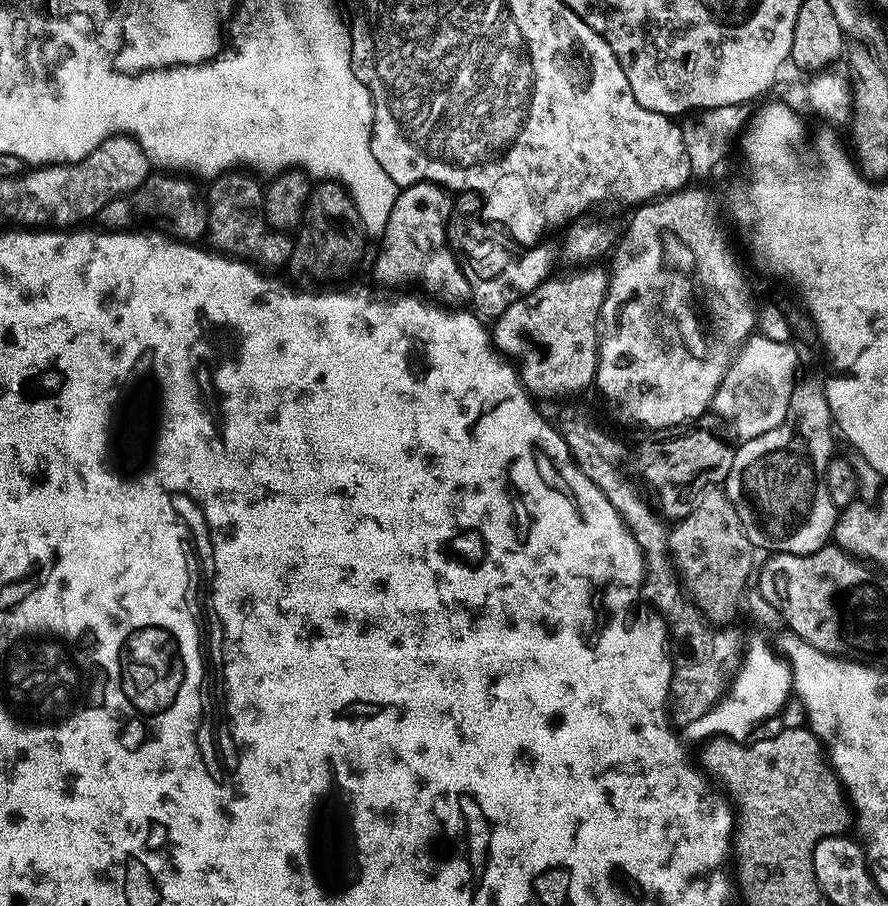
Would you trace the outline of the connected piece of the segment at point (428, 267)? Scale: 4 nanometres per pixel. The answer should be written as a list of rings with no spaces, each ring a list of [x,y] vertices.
[[[411,184],[409,188],[401,188],[396,193],[394,210],[390,210],[390,222],[386,222],[384,235],[379,237],[380,253],[376,256],[376,265],[372,272],[380,284],[396,290],[408,290],[411,284],[417,284],[425,297],[431,298],[441,306],[464,306],[472,299],[472,287],[461,270],[452,247],[448,245],[449,233],[446,229],[450,224],[450,217],[454,211],[453,197],[439,184]]]

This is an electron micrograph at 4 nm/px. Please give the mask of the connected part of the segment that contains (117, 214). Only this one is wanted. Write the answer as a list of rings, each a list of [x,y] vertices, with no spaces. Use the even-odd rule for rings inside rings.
[[[149,174],[133,192],[106,202],[94,217],[95,223],[104,230],[132,230],[147,225],[177,242],[203,241],[208,230],[208,202],[205,193],[191,183],[195,184],[180,174]]]

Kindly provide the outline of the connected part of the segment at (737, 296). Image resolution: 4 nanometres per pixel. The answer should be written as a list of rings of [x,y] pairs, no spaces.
[[[685,186],[678,192],[670,192],[666,196],[661,196],[659,200],[649,200],[647,204],[641,204],[635,209],[636,212],[632,216],[632,221],[628,224],[628,229],[622,232],[622,235],[617,239],[614,245],[614,251],[611,253],[610,261],[612,260],[612,268],[610,267],[610,275],[608,278],[608,293],[604,296],[604,304],[600,307],[600,318],[599,323],[602,325],[603,335],[599,337],[598,340],[598,351],[596,354],[596,378],[594,381],[595,387],[598,389],[600,387],[600,392],[609,400],[610,403],[616,404],[616,408],[629,420],[632,424],[645,424],[648,428],[672,428],[668,430],[676,430],[681,426],[691,425],[693,422],[691,420],[696,420],[705,411],[706,413],[711,409],[712,399],[714,394],[718,390],[718,386],[722,382],[722,378],[726,374],[726,370],[730,365],[732,365],[732,357],[736,355],[741,344],[748,339],[749,336],[753,335],[754,329],[752,328],[758,321],[757,309],[753,306],[752,309],[752,296],[748,293],[748,284],[744,281],[744,272],[742,269],[736,265],[736,260],[732,257],[732,252],[728,249],[728,244],[724,241],[724,234],[720,230],[720,224],[716,221],[716,212],[712,209],[712,200],[703,192],[700,188],[692,188],[693,186]]]

